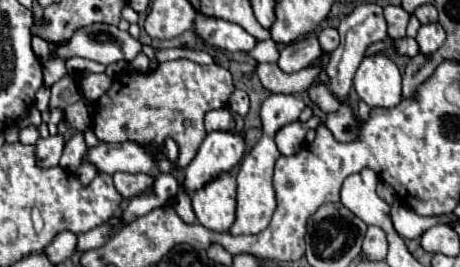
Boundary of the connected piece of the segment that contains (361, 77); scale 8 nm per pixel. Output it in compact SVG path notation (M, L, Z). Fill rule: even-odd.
M370 55L354 75L354 89L368 107L390 109L402 101L402 75L386 55Z

